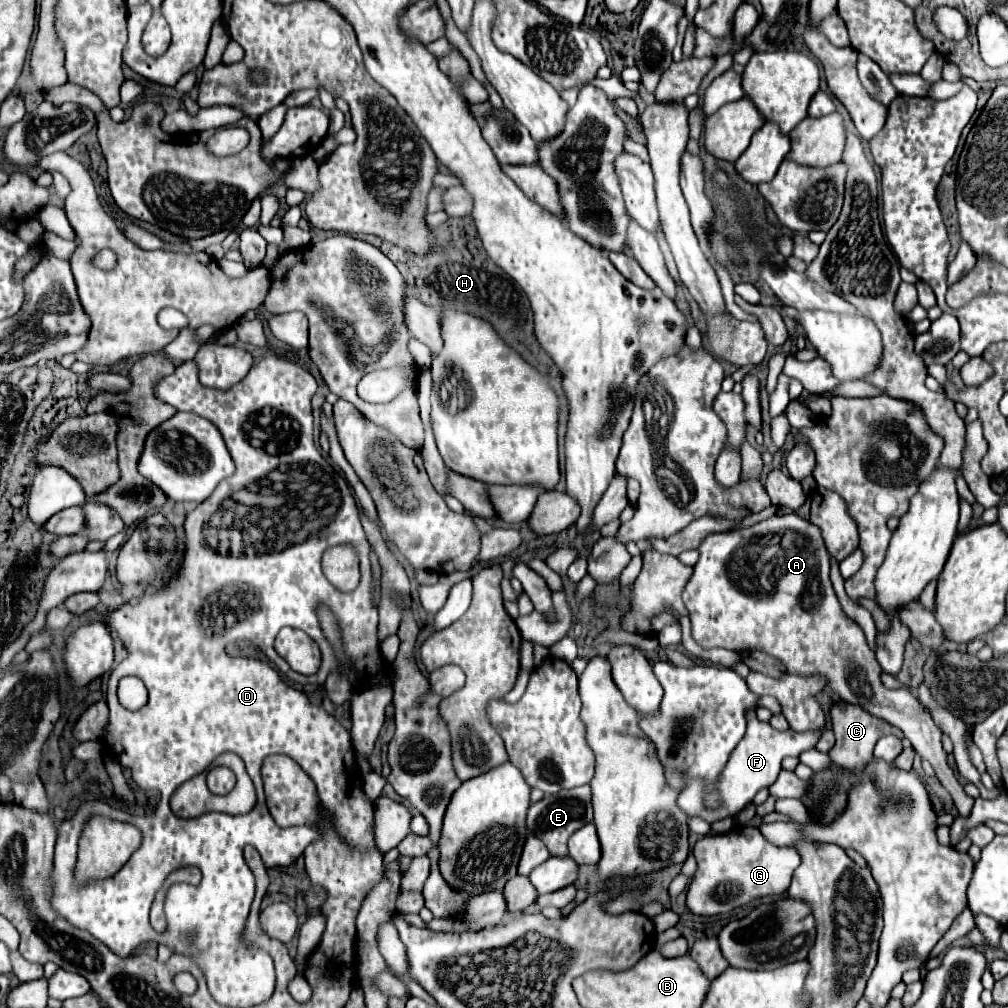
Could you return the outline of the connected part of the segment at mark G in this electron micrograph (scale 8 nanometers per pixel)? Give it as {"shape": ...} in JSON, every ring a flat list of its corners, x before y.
{"shape":[[738,826,726,834,704,836,694,846,698,870,686,892,686,906,692,914,714,916,730,912,764,896,780,896,788,890,792,872,801,858,792,846,772,846,758,828]]}

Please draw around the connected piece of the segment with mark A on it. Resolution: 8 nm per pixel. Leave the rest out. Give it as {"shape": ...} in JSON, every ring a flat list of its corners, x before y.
{"shape":[[796,514,770,516,744,530,710,534,698,550,700,560,694,566,692,578,684,586,682,600,692,622,692,636,702,648,726,648,736,652,762,650,778,658,788,674,820,674,822,678,826,678,830,690,838,694,844,702,860,704,862,708,868,708,868,712,872,712,874,716,900,728,914,750,932,764,938,780,952,794,958,812,970,812,974,798,966,796,962,784,948,764,948,754,942,748,940,728,934,724,932,716,920,708,918,700,908,690,884,688,884,684,880,682,880,664,876,664,876,656,870,650,862,628,858,626,858,622,844,614,830,584,830,554,824,546,820,528]]}

